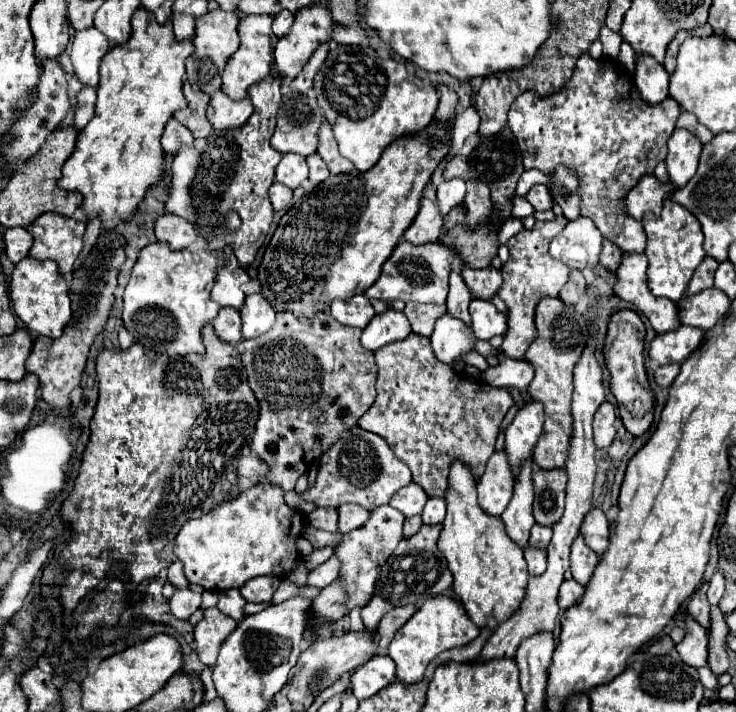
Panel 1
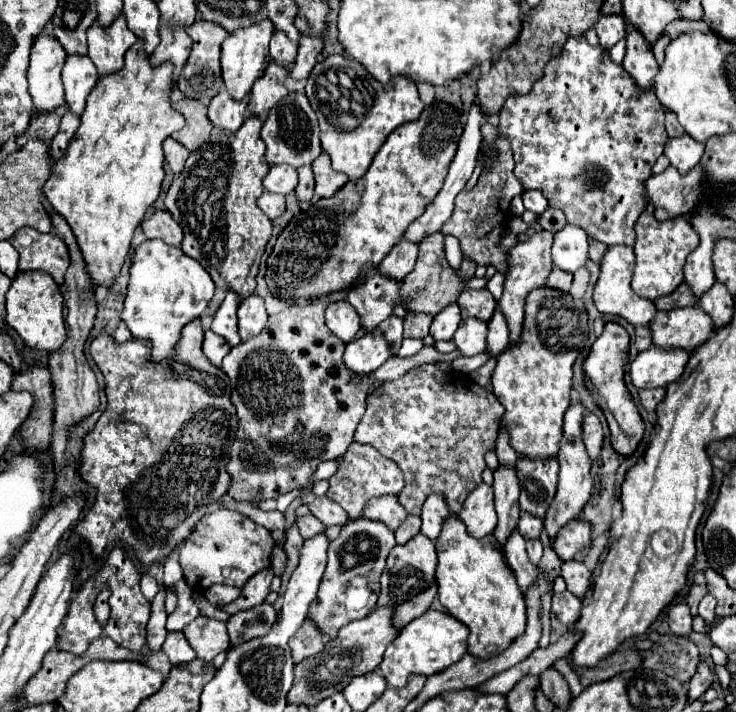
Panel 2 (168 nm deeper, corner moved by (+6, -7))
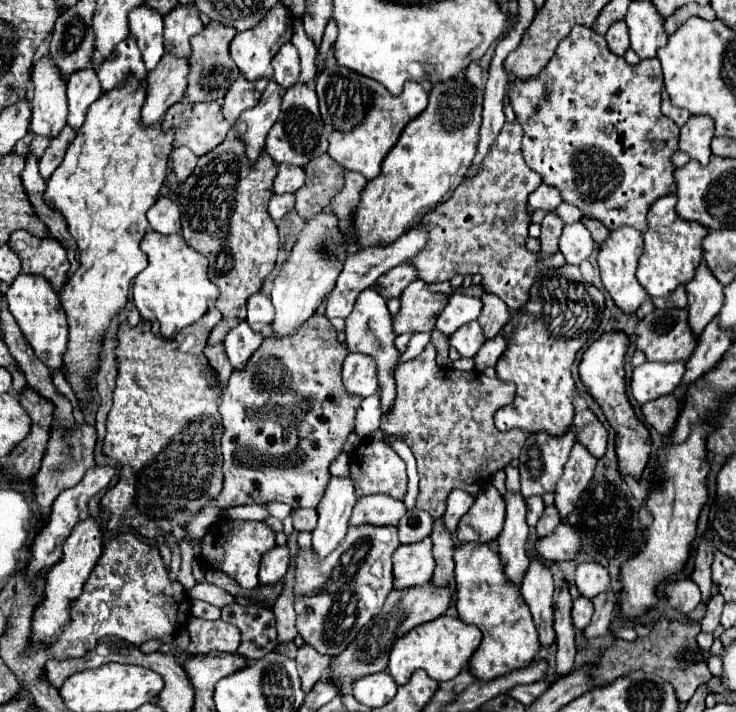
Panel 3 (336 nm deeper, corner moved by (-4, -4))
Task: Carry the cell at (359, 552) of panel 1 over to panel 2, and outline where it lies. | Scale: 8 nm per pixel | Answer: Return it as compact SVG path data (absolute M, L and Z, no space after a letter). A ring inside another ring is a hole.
M357 518L341 528L339 538L329 544L327 570L323 574L317 598L309 608L309 618L321 628L323 634L335 638L341 626L361 620L373 610L379 598L379 576L385 568L387 554L395 544L393 532L379 520ZM349 556L355 560L353 566L349 566Z

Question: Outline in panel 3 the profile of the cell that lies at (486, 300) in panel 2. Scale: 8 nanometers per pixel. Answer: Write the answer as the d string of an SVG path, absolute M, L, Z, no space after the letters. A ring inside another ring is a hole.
M485 293L483 295L483 311L477 319L483 327L485 339L493 339L509 319L511 319L511 311L507 309L507 305L499 297Z

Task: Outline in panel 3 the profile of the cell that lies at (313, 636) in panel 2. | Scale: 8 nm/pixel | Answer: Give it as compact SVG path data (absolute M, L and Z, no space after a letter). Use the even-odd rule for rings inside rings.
M303 645L297 651L297 669L299 669L299 679L301 679L301 689L303 693L309 693L311 687L327 673L331 657L319 655L313 647Z

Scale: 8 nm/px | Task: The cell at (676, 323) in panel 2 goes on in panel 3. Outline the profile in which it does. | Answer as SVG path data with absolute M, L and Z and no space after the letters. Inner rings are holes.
M655 309L643 319L639 319L635 327L635 347L637 351L645 353L647 361L665 361L665 363L685 361L693 353L695 345L697 345L697 339L689 329L685 309L665 309L665 311Z

